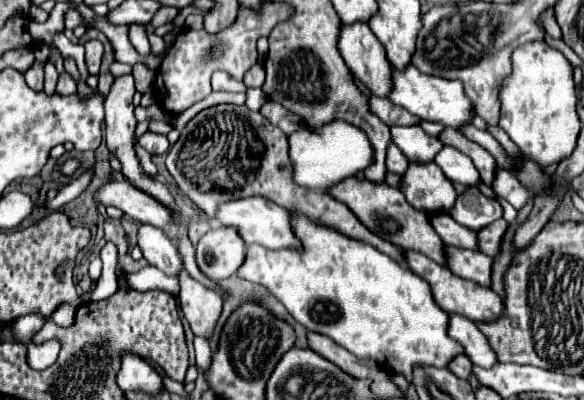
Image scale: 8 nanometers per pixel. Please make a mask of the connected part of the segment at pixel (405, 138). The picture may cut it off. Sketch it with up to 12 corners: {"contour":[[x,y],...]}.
{"contour":[[419,125],[391,127],[409,161],[429,163],[443,149]]}

